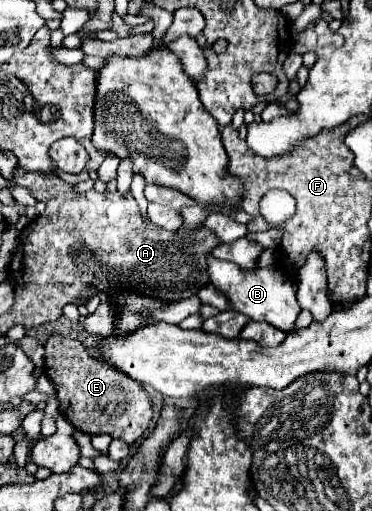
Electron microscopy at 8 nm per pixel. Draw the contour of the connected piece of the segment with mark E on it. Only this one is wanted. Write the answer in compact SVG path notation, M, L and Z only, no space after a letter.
M52 335L44 343L44 351L44 373L56 385L60 413L78 431L88 429L84 433L90 435L108 433L128 445L136 443L144 435L152 419L152 399L136 381L116 369L110 369L104 361L94 359L76 339Z

